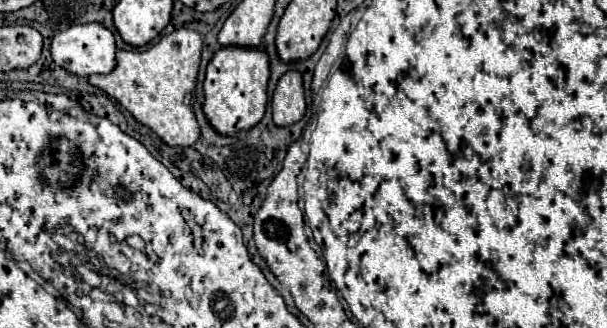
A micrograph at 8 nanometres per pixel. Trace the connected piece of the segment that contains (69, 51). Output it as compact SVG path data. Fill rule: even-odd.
M102 23L74 25L52 39L52 55L56 65L80 77L90 77L94 73L110 73L116 67L116 39L114 33Z

